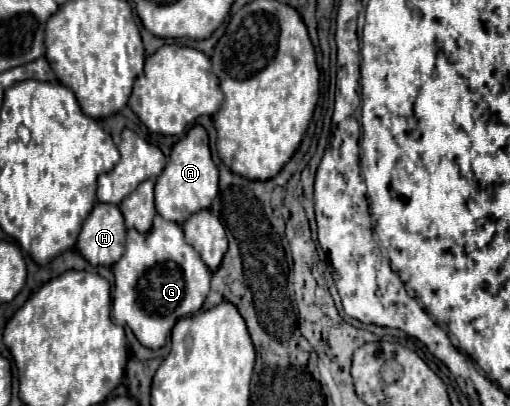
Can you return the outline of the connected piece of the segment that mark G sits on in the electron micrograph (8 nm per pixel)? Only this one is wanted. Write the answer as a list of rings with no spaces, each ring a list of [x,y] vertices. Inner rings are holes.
[[[159,214],[153,220],[149,232],[127,230],[125,252],[119,262],[113,264],[115,292],[112,292],[112,320],[127,324],[137,340],[147,348],[161,348],[181,316],[199,312],[207,294],[211,270],[201,260],[191,244],[183,238],[183,228],[177,222],[169,222]]]

